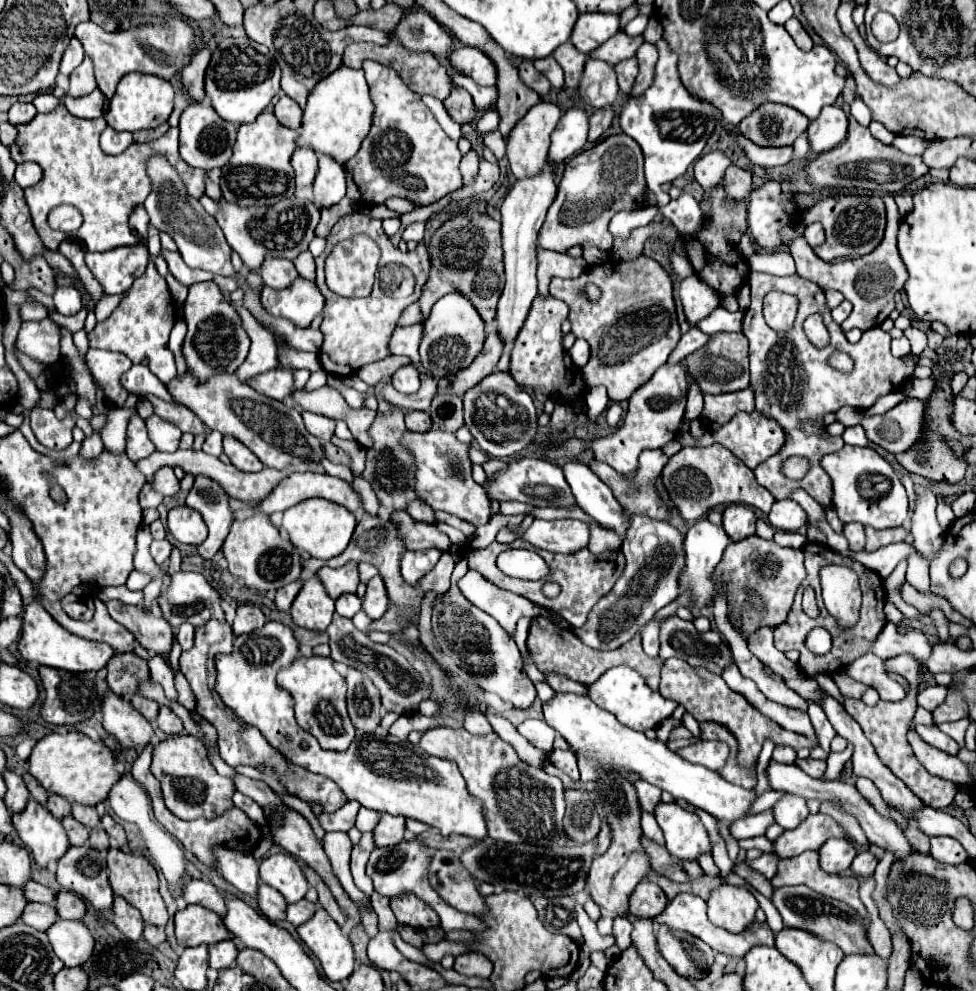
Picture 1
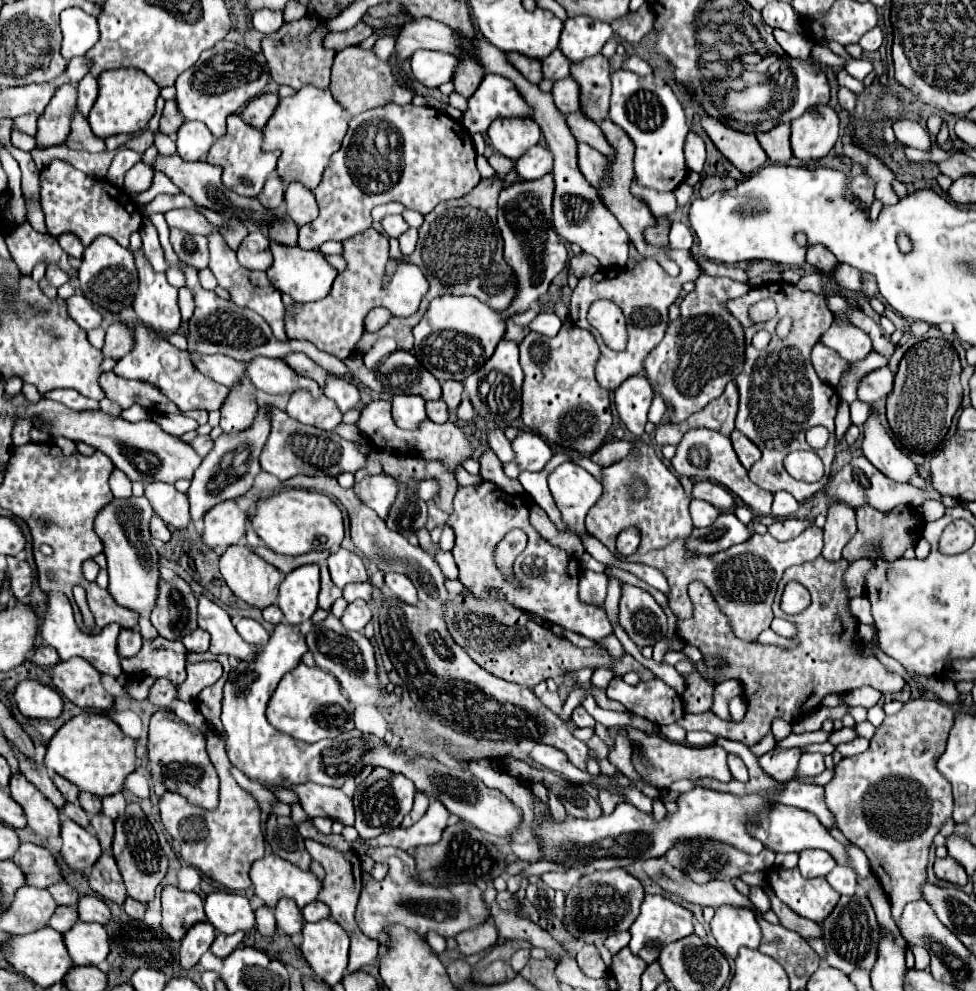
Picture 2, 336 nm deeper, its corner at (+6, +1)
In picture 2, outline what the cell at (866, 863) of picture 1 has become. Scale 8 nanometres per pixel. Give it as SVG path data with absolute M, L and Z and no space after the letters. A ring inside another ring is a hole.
M835 866L829 874L827 874L827 882L839 892L839 894L847 894L853 896L857 892L857 874L853 868L847 866Z

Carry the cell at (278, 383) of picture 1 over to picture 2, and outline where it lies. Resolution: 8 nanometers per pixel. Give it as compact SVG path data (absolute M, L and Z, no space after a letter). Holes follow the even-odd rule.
M193 356L193 364L205 374L209 376L211 380L227 386L227 388L233 388L237 386L243 376L245 376L245 364L243 362L237 362L229 356Z

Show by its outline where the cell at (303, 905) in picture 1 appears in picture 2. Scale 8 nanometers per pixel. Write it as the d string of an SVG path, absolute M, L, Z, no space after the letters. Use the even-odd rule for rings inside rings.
M315 900L315 902L307 904L301 912L303 912L305 922L317 922L317 920L323 920L323 918L329 916L329 906L325 906L323 902Z

